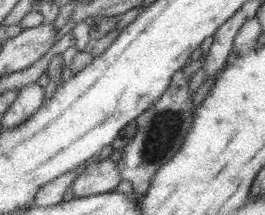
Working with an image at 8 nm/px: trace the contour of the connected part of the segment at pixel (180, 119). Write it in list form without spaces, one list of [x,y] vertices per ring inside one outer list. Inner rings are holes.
[[[184,65],[180,67],[180,70],[174,73],[175,75],[172,77],[170,84],[166,87],[166,90],[163,92],[163,95],[160,95],[159,99],[152,101],[151,106],[148,109],[144,109],[140,115],[138,115],[135,119],[137,130],[134,133],[134,137],[130,139],[130,141],[121,148],[121,156],[120,159],[117,160],[117,167],[120,171],[120,177],[122,177],[122,181],[128,181],[130,185],[132,185],[133,193],[141,195],[146,190],[148,190],[148,184],[150,184],[150,180],[152,180],[152,174],[164,164],[164,162],[168,161],[174,152],[180,148],[180,144],[184,141],[184,136],[186,136],[186,132],[188,132],[188,128],[192,126],[192,120],[194,120],[194,106],[192,104],[192,96],[194,93],[188,93],[188,81],[190,78],[186,78],[182,71]]]

